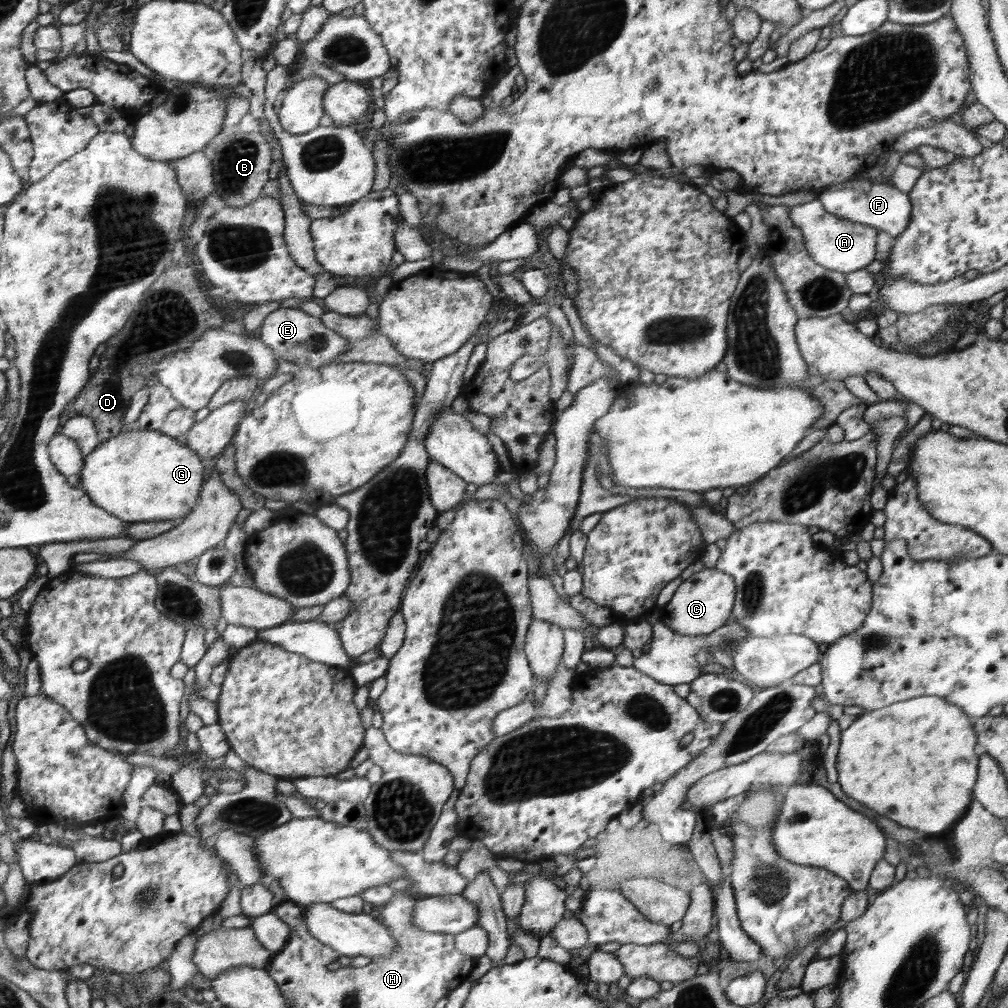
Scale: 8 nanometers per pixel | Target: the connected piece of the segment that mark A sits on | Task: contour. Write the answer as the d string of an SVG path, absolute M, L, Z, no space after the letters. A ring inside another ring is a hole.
M818 198L794 207L791 210L791 219L803 231L803 242L810 258L824 268L841 273L851 273L868 266L876 256L876 234L878 229L862 222L852 222L848 218L840 218L826 210Z

